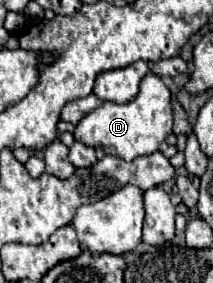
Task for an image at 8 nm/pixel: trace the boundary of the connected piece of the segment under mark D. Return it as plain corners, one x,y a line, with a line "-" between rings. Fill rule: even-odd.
146,74
140,82
140,92
134,102
114,104
104,102
94,112
86,114
74,130
74,138
86,146
100,146
106,154
118,156
122,160
134,160
138,156
152,154
160,148
166,136
172,132
172,110
170,110
170,90
156,74

